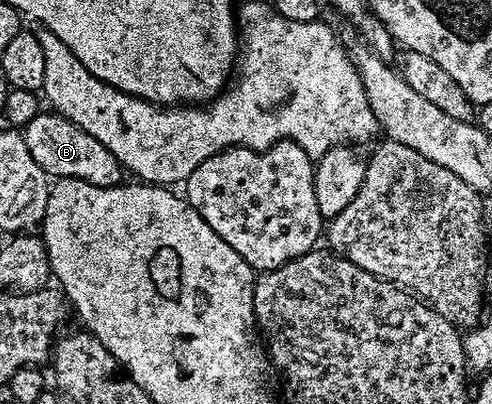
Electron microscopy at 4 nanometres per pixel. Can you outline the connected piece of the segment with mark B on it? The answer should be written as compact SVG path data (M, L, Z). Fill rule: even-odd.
M40 111L29 123L22 126L25 147L29 147L29 155L47 173L48 178L76 177L85 183L93 183L97 187L109 187L120 184L124 180L125 170L119 160L109 151L109 147L97 143L93 135L81 131L77 123L69 123L61 114L54 111Z

